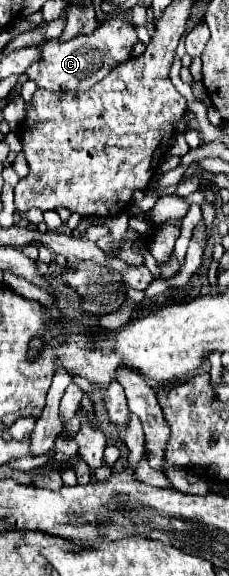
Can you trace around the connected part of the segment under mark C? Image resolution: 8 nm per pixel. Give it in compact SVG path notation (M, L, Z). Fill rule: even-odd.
M105 18L101 26L85 36L75 36L67 42L45 40L41 44L41 60L33 62L27 68L27 76L37 82L37 88L51 92L67 92L67 90L89 90L99 80L103 80L115 66L127 62L131 58L133 46L137 44L135 26L121 18Z

